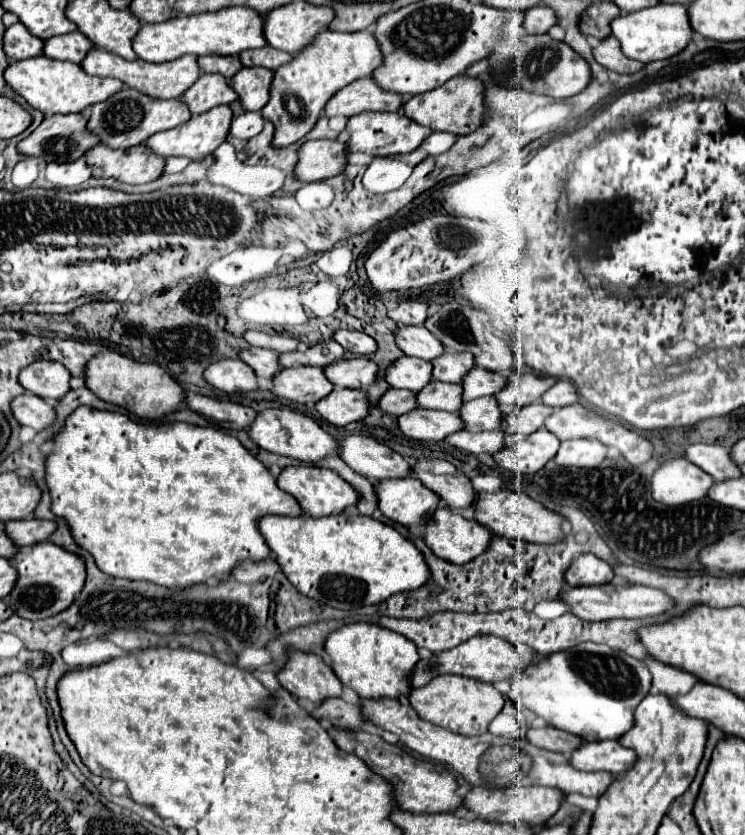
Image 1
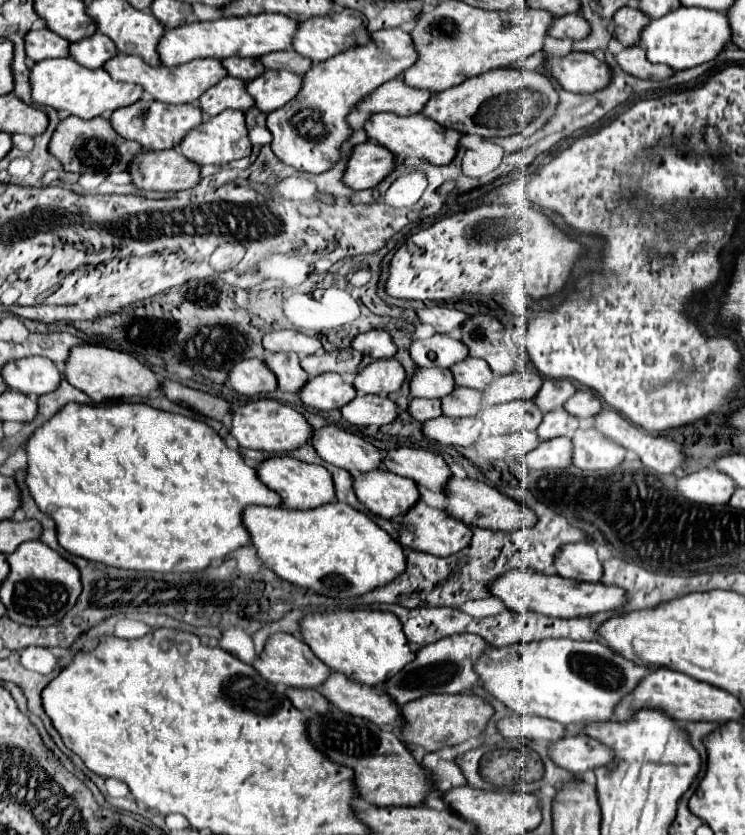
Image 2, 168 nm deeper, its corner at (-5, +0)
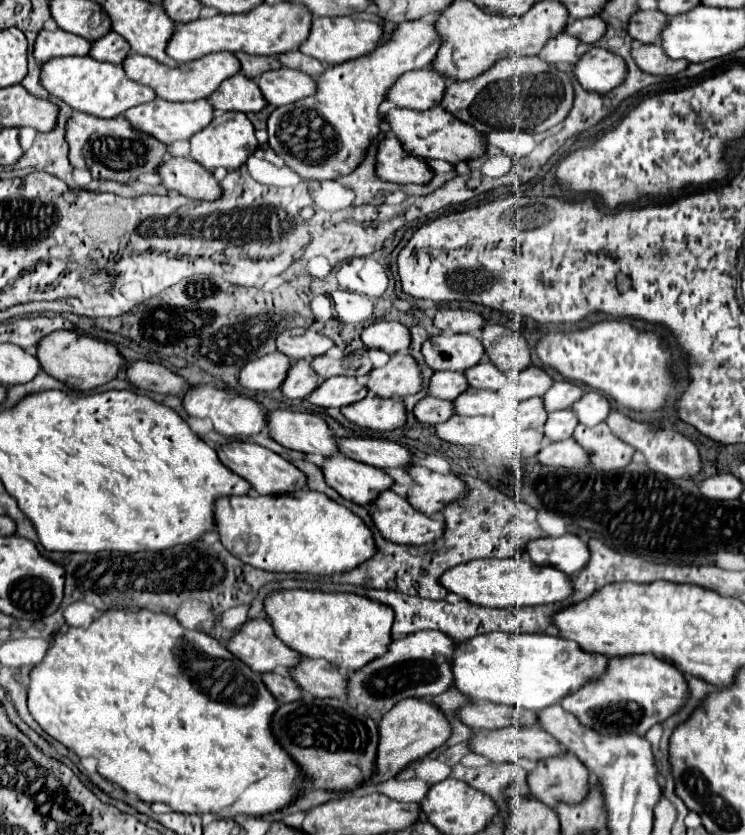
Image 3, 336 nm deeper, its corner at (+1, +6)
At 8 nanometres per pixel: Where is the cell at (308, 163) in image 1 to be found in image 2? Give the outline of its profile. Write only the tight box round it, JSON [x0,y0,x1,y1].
[346,140,396,190]

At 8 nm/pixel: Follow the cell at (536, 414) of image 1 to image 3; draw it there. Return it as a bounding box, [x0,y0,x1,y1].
[544,408,576,442]

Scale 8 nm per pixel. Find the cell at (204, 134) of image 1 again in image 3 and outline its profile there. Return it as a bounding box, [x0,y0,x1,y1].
[190,112,258,170]

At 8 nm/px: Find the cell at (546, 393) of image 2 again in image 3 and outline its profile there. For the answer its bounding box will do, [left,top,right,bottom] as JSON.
[542,380,582,412]

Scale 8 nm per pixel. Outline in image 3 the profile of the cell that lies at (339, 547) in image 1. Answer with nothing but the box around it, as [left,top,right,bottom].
[214,490,378,576]

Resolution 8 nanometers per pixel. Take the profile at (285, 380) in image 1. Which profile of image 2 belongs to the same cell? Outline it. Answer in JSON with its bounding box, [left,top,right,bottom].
[300,374,356,412]

